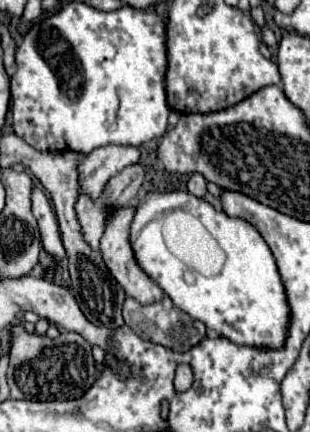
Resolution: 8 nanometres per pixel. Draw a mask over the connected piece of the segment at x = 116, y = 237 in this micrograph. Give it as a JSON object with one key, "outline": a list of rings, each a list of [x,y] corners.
{"outline":[[[123,208],[123,210],[113,212],[113,216],[105,228],[105,234],[101,238],[101,256],[103,256],[103,262],[107,264],[111,276],[117,280],[117,284],[123,288],[123,292],[129,298],[135,298],[141,304],[153,304],[163,298],[163,290],[147,274],[143,274],[143,270],[139,270],[139,266],[131,254],[131,246],[127,242],[127,226],[131,222],[131,214],[133,214],[133,208]]]}

